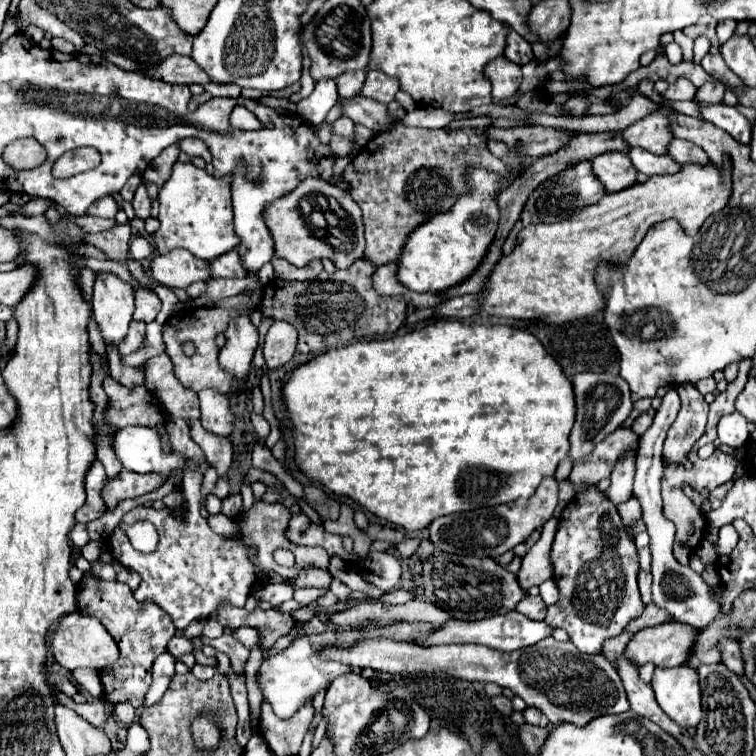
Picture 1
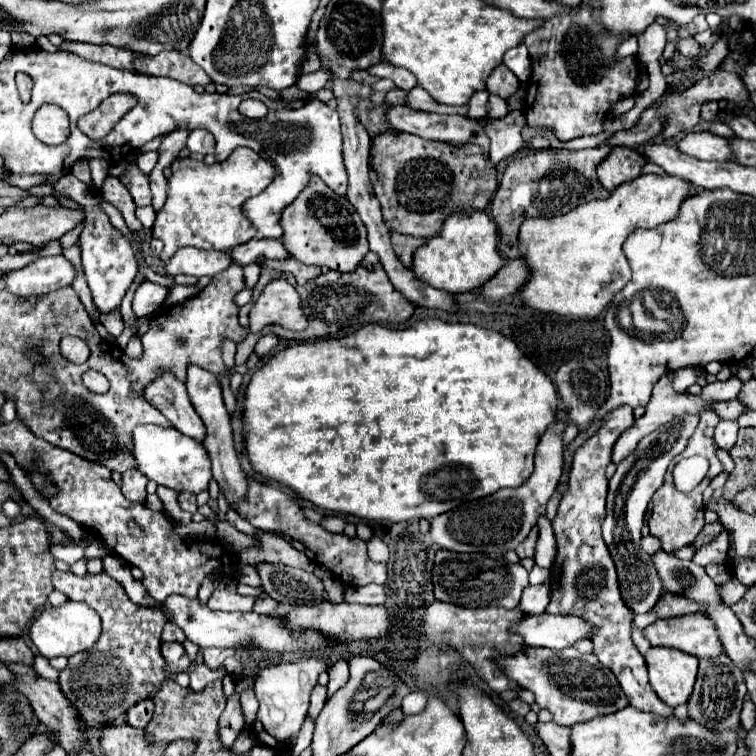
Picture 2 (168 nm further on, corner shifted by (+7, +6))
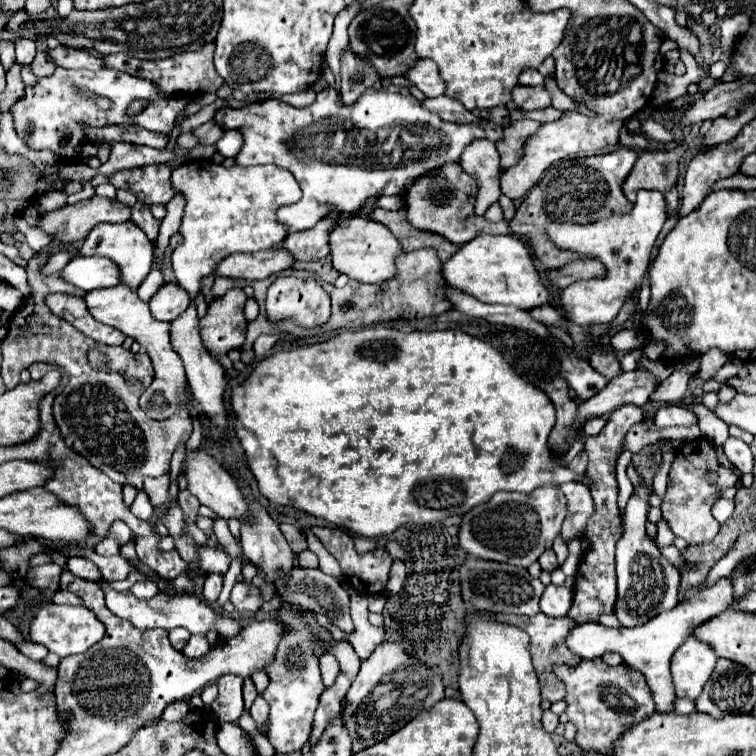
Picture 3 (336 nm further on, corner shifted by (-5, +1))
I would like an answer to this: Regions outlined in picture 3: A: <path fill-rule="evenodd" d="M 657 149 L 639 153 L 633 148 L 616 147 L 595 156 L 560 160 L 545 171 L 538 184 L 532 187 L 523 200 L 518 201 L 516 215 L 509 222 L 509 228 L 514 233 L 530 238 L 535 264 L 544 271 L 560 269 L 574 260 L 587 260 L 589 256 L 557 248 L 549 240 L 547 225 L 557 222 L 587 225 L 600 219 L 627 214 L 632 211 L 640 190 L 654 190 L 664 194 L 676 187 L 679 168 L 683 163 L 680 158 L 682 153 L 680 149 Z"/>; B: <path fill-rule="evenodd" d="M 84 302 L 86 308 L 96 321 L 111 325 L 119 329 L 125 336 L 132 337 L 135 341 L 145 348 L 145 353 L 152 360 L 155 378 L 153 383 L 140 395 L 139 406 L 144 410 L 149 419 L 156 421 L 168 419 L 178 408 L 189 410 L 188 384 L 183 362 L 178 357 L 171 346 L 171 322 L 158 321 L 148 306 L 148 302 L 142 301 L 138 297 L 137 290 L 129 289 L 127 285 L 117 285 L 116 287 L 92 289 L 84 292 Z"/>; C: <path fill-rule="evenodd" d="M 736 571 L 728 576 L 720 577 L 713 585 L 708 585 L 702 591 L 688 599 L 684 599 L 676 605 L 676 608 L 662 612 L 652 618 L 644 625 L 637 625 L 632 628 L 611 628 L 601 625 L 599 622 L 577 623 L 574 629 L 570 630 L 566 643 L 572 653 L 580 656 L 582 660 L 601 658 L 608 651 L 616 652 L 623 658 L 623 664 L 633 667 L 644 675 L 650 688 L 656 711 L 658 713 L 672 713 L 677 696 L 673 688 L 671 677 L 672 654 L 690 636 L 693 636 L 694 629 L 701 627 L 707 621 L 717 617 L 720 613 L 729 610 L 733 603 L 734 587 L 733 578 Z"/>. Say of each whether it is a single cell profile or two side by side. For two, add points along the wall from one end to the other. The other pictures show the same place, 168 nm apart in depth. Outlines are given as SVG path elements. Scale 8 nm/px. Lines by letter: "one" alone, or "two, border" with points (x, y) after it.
A: two, border (640, 153), (622, 184), (623, 194), (633, 203)
B: one
C: one

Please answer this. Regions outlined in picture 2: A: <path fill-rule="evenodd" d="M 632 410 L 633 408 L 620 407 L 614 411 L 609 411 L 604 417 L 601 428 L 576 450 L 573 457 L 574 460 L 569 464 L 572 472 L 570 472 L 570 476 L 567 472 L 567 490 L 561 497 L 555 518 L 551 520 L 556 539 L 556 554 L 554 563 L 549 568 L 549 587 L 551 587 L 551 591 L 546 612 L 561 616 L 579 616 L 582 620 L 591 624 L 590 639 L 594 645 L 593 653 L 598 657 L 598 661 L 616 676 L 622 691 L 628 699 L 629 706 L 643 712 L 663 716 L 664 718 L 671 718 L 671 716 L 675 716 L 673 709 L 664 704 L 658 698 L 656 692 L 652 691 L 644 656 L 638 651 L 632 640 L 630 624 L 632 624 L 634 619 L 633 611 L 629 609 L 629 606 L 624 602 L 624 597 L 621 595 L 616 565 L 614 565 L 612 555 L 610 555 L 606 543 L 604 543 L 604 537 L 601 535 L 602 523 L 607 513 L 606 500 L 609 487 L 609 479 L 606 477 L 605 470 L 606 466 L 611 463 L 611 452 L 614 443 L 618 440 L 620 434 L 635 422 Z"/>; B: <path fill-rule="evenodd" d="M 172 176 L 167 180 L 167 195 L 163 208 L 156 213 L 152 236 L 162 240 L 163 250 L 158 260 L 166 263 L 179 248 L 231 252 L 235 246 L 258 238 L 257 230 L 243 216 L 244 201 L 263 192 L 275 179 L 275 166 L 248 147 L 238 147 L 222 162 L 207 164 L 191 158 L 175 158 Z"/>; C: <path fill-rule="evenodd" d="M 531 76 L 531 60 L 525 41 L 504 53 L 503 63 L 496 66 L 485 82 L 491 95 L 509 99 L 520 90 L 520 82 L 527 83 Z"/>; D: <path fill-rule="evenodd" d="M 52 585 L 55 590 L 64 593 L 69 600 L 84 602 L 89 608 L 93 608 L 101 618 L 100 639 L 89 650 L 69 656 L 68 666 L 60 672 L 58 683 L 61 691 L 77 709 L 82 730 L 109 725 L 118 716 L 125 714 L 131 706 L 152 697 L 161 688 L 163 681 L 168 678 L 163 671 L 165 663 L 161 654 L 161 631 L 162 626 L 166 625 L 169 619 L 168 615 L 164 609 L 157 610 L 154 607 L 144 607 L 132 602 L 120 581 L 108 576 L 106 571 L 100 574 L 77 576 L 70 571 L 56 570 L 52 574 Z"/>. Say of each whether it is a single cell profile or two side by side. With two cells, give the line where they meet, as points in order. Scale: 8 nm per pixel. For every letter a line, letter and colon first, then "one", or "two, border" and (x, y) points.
A: one
B: one
C: two, border (503, 62), (512, 72), (520, 81)
D: one

